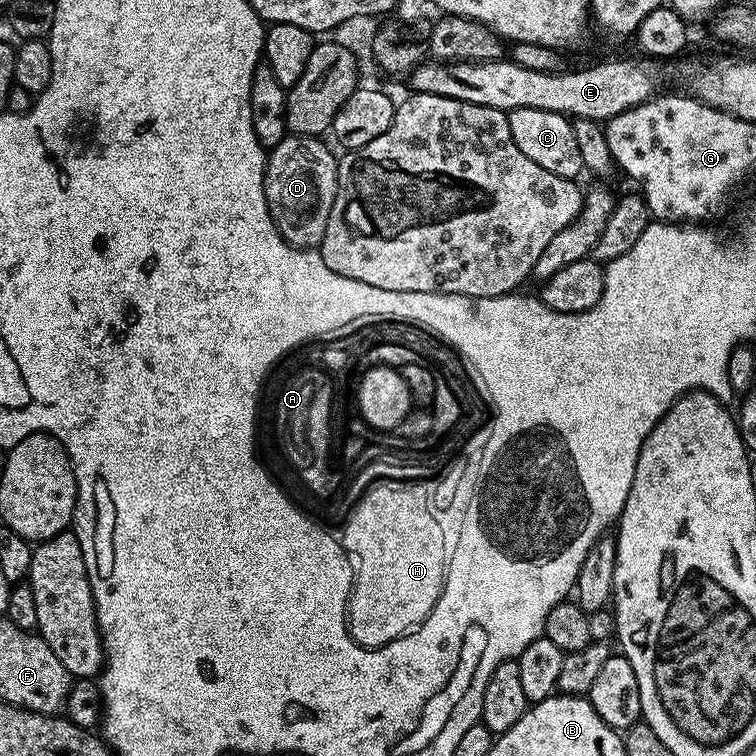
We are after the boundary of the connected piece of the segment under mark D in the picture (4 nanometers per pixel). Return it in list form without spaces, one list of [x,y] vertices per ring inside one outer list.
[[[289,134],[270,149],[264,165],[264,193],[272,221],[287,244],[319,249],[338,190],[338,156],[314,136]]]

